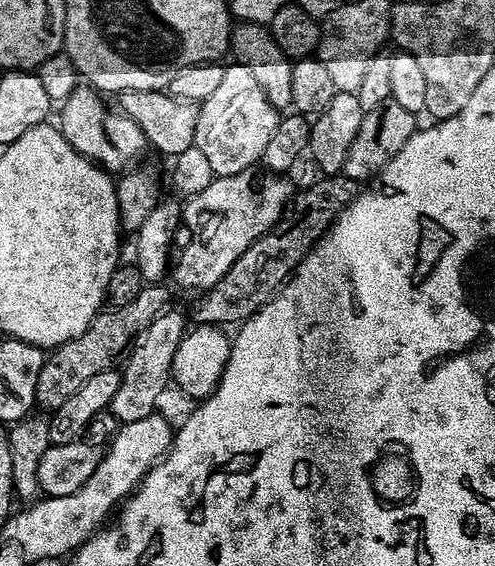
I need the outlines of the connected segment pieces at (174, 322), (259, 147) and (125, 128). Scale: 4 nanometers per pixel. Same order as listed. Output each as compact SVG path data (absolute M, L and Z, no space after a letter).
M165 310L139 335L121 369L118 391L112 399L111 412L119 423L129 424L155 413L162 390L169 387L173 358L188 328L180 312Z
M232 62L225 67L222 82L216 87L214 94L210 94L210 98L206 98L200 104L198 126L194 130L195 146L207 157L214 177L246 172L261 163L263 150L274 135L277 119L278 110L268 101L266 94L262 94L262 86L258 86L254 74L250 74L246 66Z
M77 86L70 98L59 105L60 133L65 136L70 146L78 150L88 160L99 164L109 174L120 174L125 170L141 163L140 155L146 148L144 132L126 113L115 107L104 105L105 97L91 86Z

